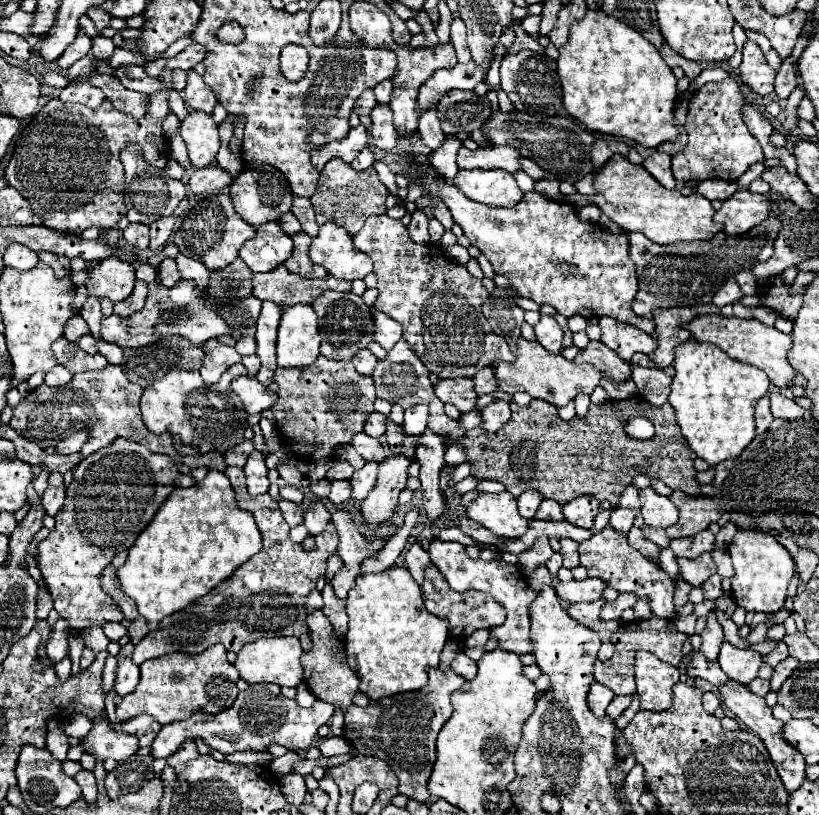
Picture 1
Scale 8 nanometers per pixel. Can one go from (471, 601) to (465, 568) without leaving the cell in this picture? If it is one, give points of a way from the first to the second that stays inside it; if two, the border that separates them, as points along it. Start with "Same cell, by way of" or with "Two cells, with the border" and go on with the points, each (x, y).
Two cells, with the border (448, 583), (454, 591), (460, 593), (468, 592), (468, 589), (475, 589), (478, 591), (486, 592), (488, 595), (490, 595)

